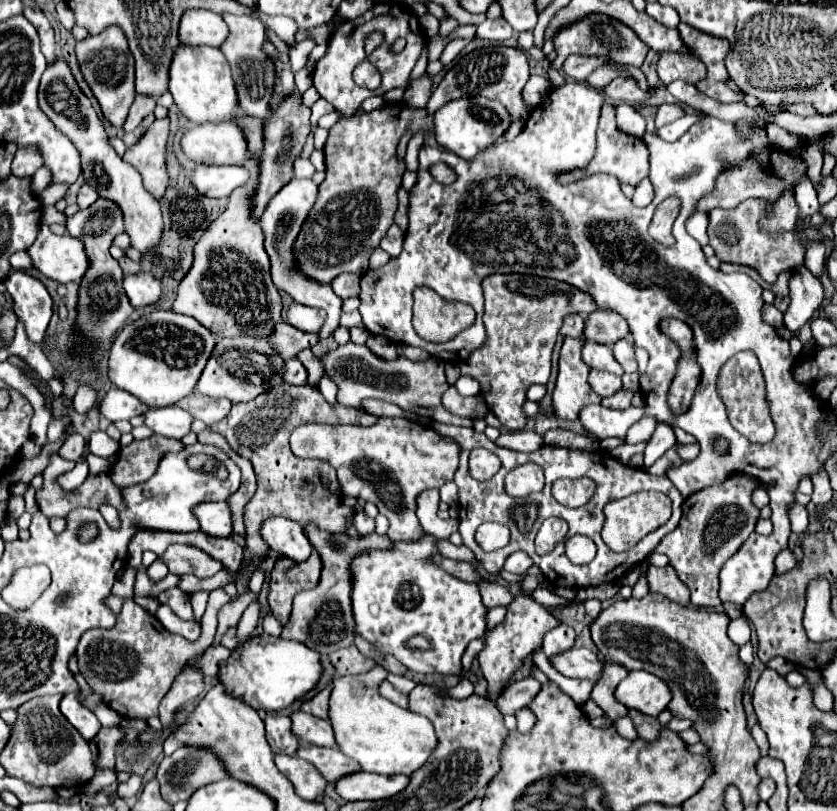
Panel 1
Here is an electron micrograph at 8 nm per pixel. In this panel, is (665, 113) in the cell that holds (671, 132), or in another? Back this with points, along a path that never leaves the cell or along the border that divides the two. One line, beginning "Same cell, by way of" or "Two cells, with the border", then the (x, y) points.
Two cells, with the border (655, 129), (662, 128), (663, 126), (666, 126), (667, 124), (670, 124), (671, 122), (674, 122), (675, 120), (682, 118), (686, 114)

